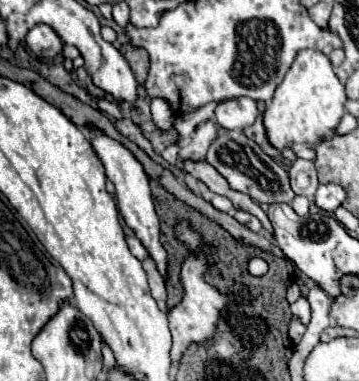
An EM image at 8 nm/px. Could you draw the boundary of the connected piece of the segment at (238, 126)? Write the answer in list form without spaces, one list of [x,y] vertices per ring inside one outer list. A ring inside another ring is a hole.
[[[253,98],[225,100],[215,110],[215,120],[227,130],[243,130],[257,118],[257,102]]]

